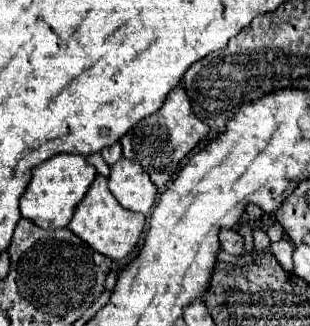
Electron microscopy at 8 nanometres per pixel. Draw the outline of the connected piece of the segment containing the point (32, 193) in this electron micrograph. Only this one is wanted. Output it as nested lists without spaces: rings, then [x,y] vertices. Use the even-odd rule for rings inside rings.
[[[60,154],[60,156],[54,156],[52,160],[42,162],[40,166],[36,166],[32,170],[30,184],[20,198],[22,218],[30,220],[32,224],[36,224],[44,230],[64,228],[72,220],[72,214],[74,214],[78,202],[88,192],[94,176],[96,176],[96,170],[86,162],[84,156]]]

